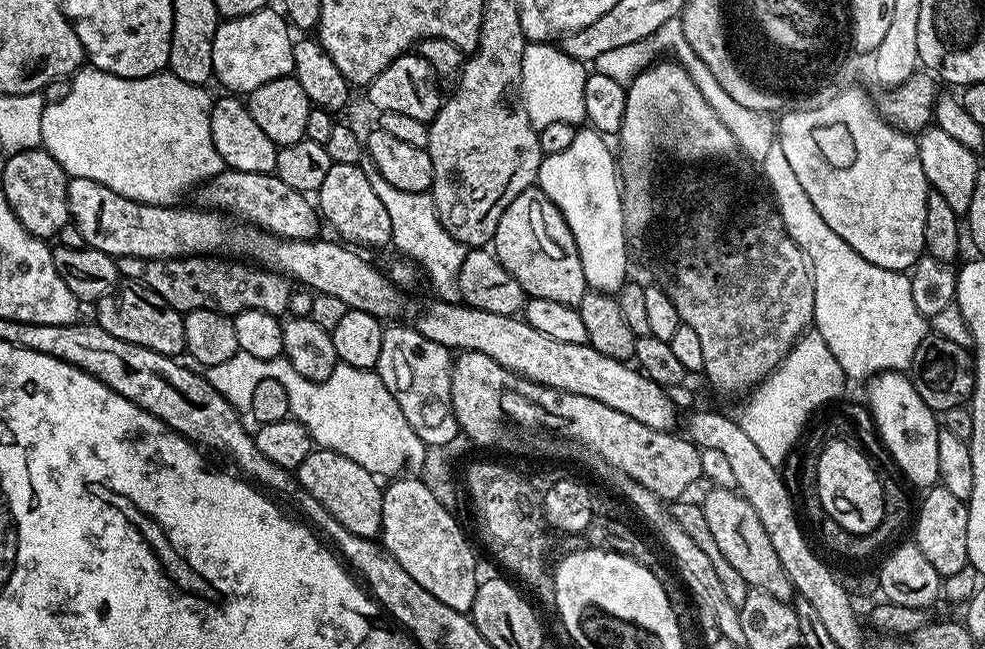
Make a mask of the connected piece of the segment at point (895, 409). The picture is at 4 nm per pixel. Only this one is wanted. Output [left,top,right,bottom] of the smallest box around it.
[867,372,940,490]

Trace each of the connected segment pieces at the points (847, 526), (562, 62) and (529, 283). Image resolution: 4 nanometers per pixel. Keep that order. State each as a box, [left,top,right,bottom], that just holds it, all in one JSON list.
[[814,438,884,536],[522,42,589,130],[491,186,589,306]]

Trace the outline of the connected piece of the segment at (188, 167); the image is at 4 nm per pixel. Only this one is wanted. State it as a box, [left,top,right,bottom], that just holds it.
[40,66,225,206]

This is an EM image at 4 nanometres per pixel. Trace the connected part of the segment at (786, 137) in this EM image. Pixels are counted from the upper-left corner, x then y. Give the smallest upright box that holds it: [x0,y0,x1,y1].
[777,88,929,272]

